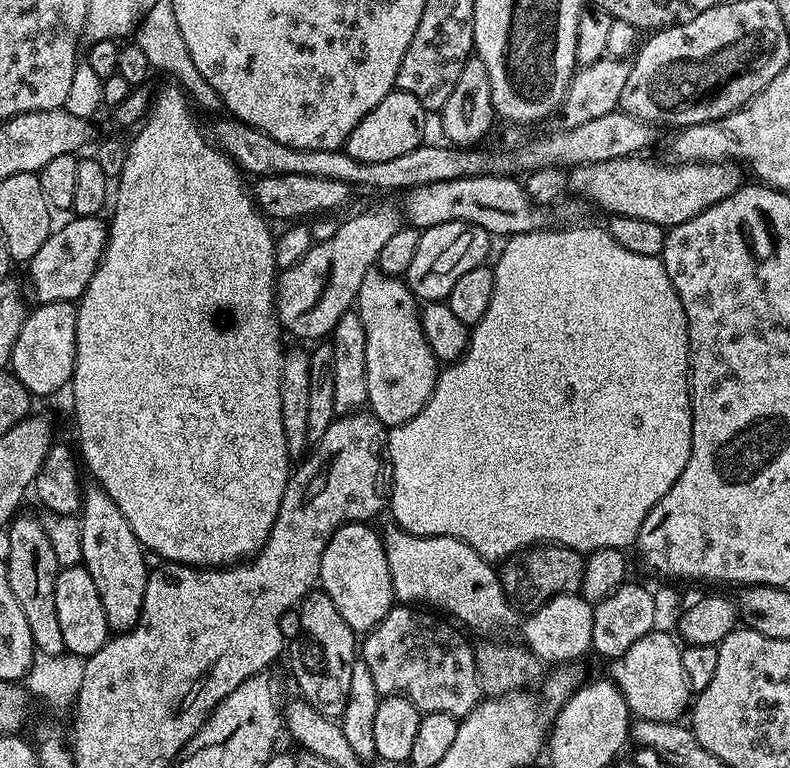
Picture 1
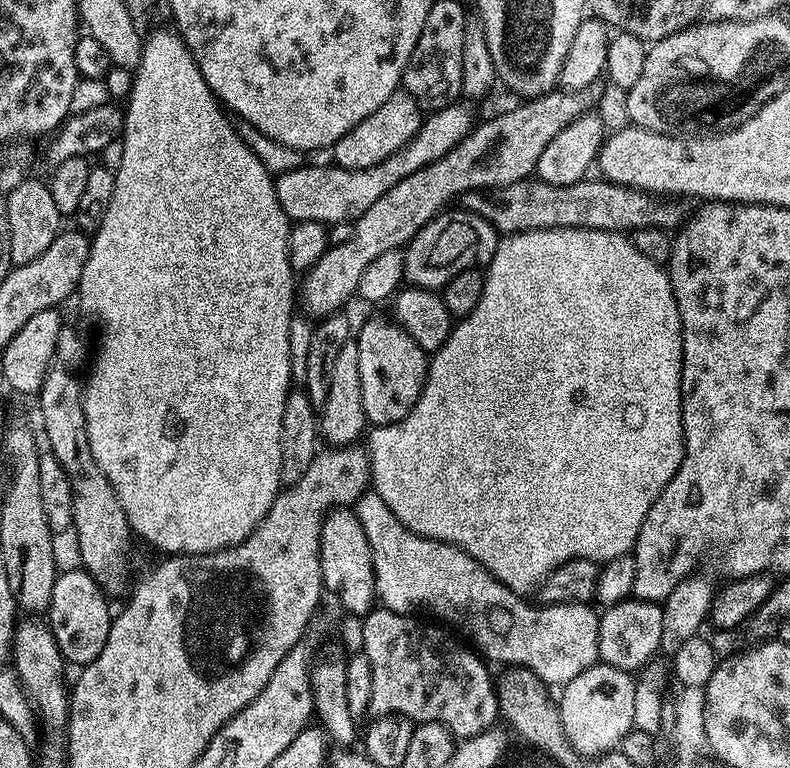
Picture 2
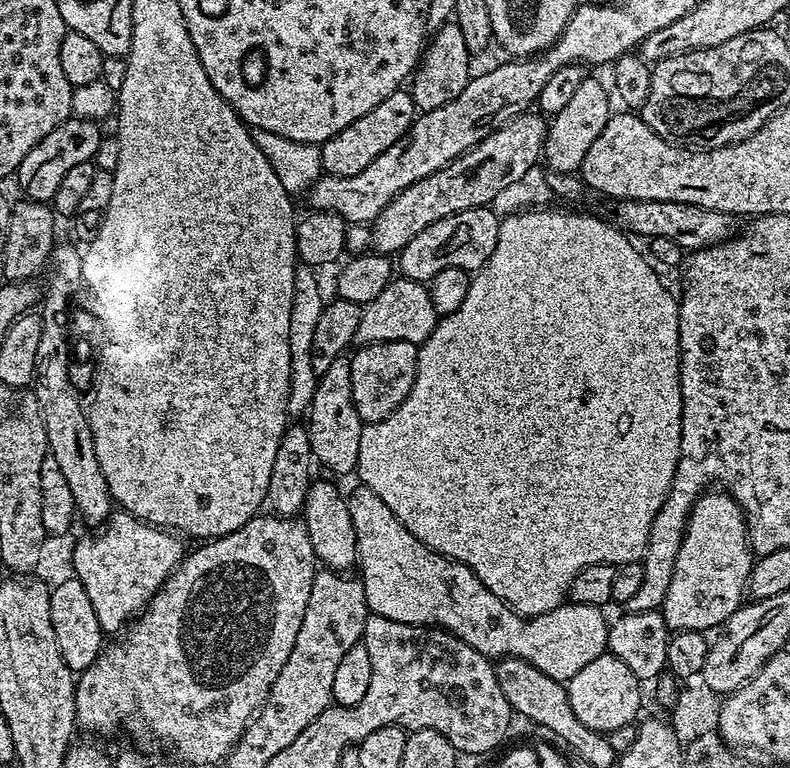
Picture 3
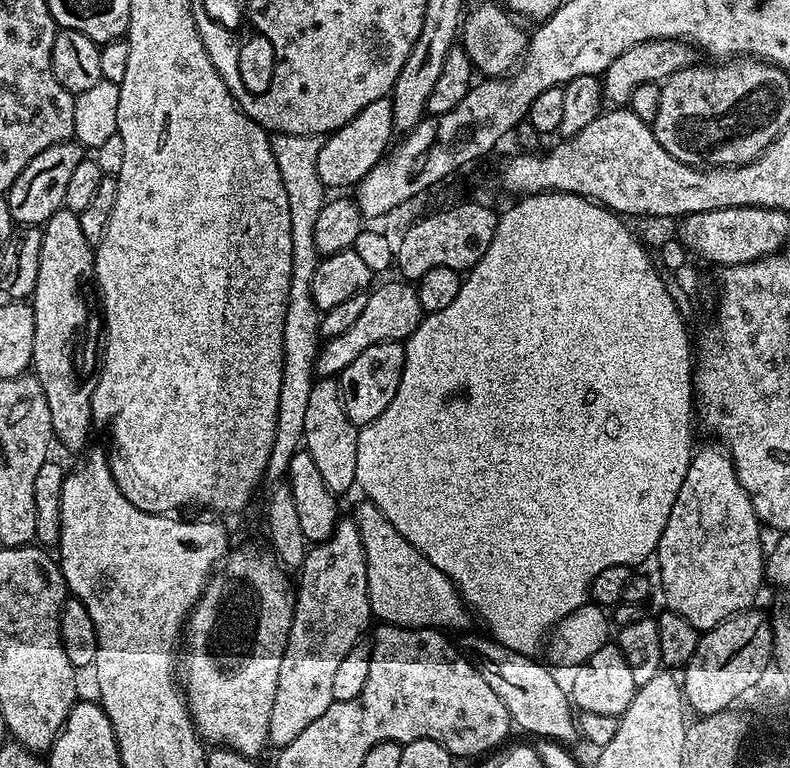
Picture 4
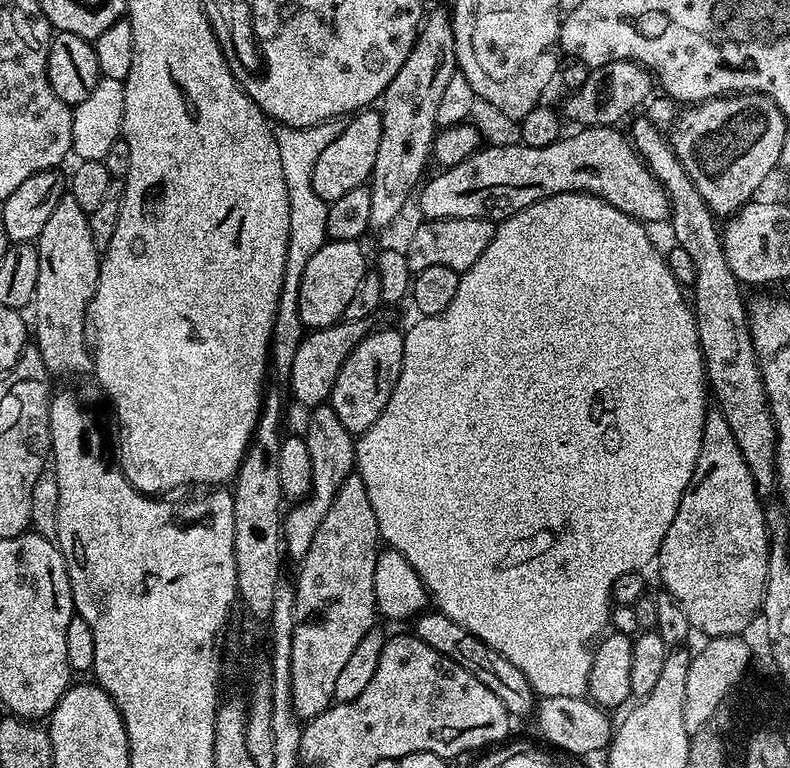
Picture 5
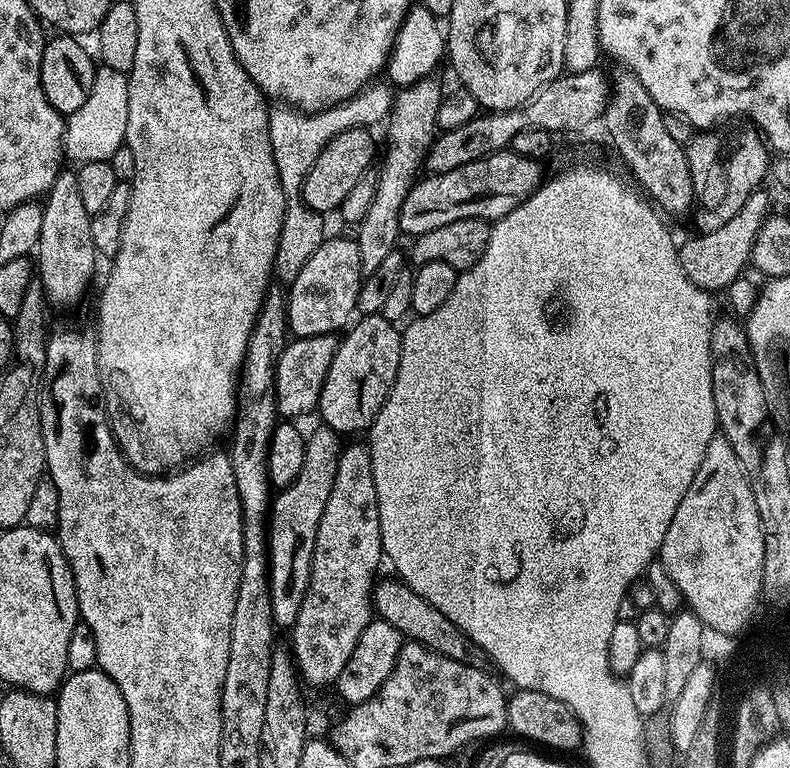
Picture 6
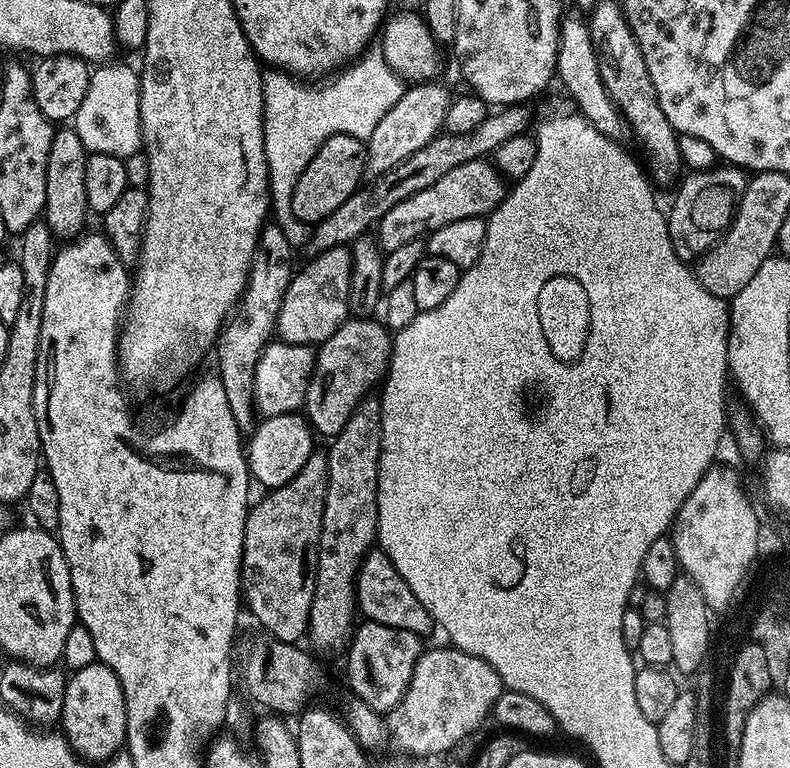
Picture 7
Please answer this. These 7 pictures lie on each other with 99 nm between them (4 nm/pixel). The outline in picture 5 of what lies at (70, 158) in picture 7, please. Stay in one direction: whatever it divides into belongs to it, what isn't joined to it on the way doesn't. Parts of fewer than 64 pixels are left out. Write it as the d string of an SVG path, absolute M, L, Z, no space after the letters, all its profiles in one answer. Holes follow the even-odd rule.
M70 194L60 197L60 201L54 206L54 211L50 213L50 218L46 218L46 226L42 226L42 234L34 242L38 250L38 286L36 287L36 299L34 301L34 309L36 308L36 328L34 324L34 347L42 354L42 362L48 367L49 373L53 377L56 376L84 376L93 371L94 360L90 355L90 340L86 335L86 325L90 320L90 305L94 294L96 293L96 283L100 277L101 253L94 246L94 238L90 238L90 222L88 221L88 213L82 210L82 206L78 206L78 202L74 202L74 198Z

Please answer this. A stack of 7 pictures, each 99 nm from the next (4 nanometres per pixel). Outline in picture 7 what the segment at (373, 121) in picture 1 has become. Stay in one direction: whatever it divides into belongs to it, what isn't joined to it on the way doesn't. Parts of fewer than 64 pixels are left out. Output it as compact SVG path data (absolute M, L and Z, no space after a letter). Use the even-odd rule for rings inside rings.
M334 134L326 138L326 142L322 142L318 154L310 158L310 166L302 170L294 186L292 195L294 218L309 226L315 226L322 218L334 214L334 210L338 210L338 206L342 206L342 202L346 202L346 198L353 196L357 188L361 187L365 179L364 167L367 153L365 141L353 136Z

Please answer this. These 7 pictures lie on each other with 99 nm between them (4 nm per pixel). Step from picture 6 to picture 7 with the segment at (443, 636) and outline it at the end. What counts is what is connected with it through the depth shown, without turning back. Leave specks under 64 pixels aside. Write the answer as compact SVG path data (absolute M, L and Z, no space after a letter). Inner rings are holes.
M379 550L369 552L360 563L356 575L356 606L364 620L373 620L382 626L394 626L394 630L410 630L421 638L427 637L427 632L434 628L430 610L418 602L414 590L410 590L402 574L394 570L394 562L390 562L386 553Z

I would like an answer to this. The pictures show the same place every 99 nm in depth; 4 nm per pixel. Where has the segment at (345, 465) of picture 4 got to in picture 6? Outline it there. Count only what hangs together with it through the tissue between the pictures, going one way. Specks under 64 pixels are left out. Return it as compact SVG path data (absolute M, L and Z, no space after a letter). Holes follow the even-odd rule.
M317 426L312 433L309 431L304 441L302 470L298 470L298 478L294 478L294 482L287 488L277 491L271 501L266 525L268 529L268 581L270 582L272 622L277 629L291 629L298 618L298 610L302 610L302 598L306 598L306 590L310 586L318 522L322 522L322 510L326 510L326 498L330 498L330 490L334 487L334 474L338 474L341 447L341 437L334 429Z

